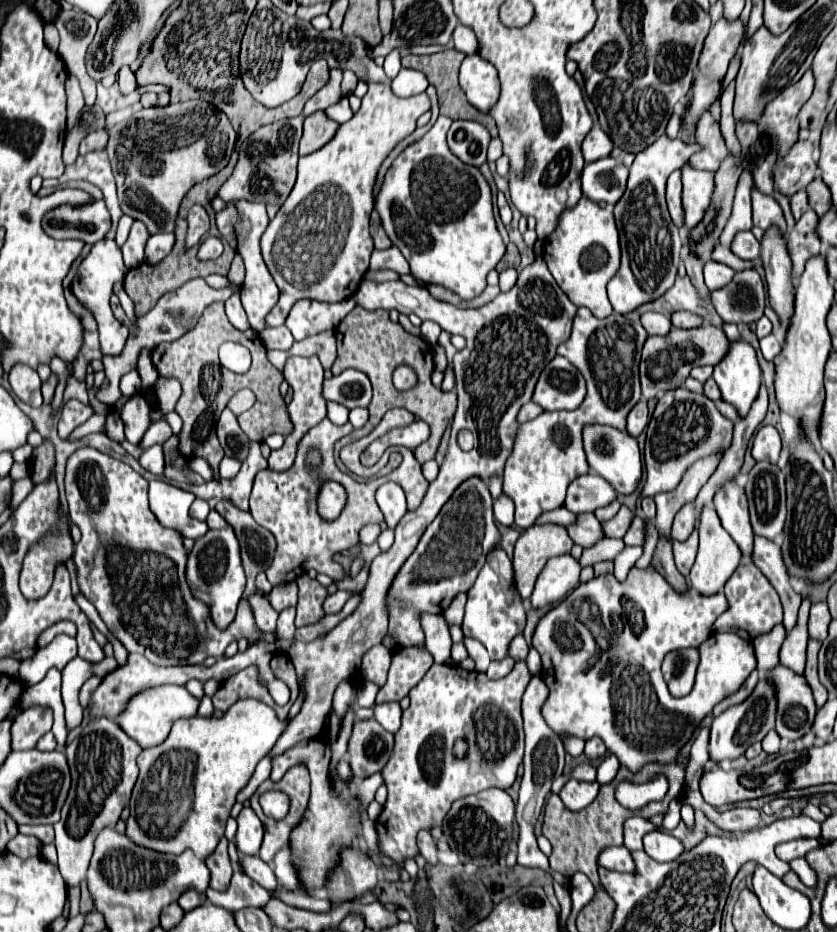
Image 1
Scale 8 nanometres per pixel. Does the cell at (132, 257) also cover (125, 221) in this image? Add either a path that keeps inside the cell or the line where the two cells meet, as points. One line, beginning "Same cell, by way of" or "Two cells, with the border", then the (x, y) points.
Two cells, with the border (121, 248), (123, 246), (123, 243), (125, 243), (125, 241), (127, 240), (129, 231), (131, 230), (131, 225), (134, 223), (134, 221)

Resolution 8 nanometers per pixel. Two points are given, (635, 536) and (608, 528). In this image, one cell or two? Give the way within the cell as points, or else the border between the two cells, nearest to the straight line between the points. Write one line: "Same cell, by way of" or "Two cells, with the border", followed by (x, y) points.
Two cells, with the border (622, 539), (625, 536), (625, 533), (627, 533), (629, 525), (631, 525), (631, 521), (633, 520), (635, 512)

